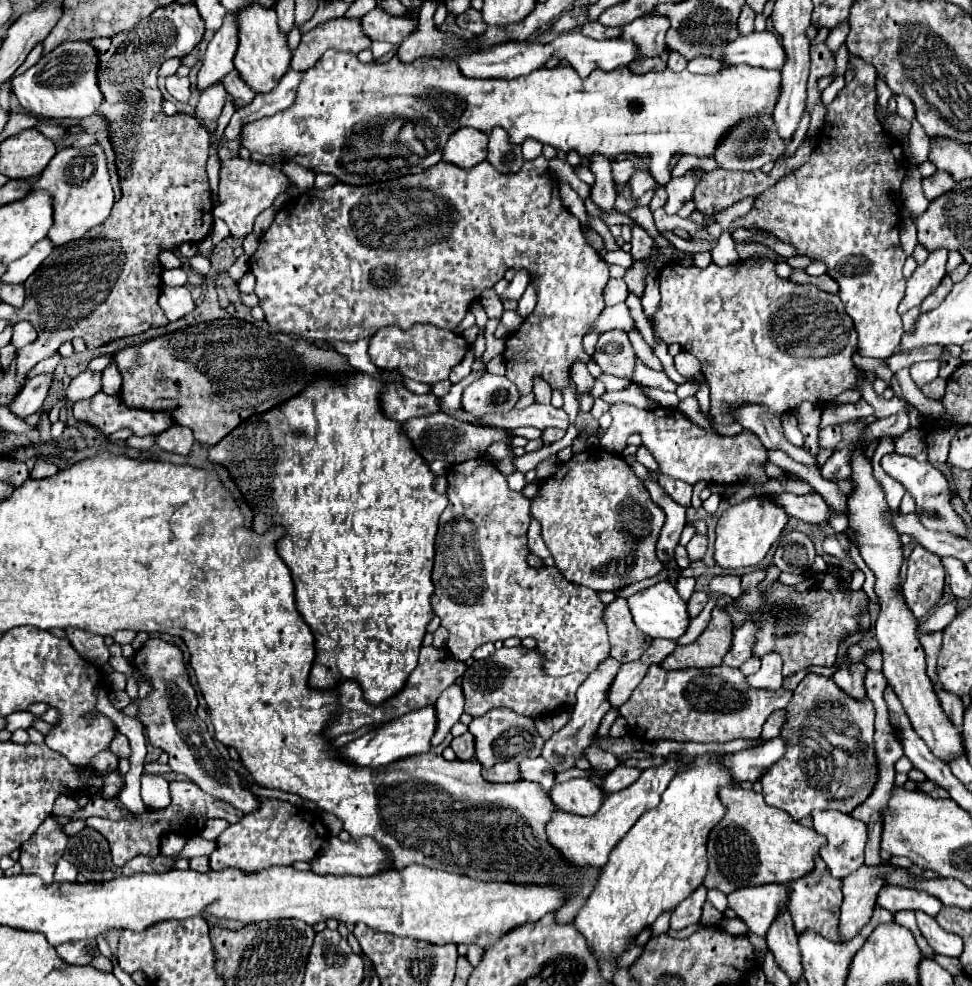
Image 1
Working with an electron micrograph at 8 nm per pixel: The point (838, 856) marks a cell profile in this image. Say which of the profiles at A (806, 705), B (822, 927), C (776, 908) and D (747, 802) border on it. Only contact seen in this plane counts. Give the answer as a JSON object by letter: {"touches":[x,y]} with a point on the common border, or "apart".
{"A":{"touches":[830,809]},"B":{"touches":[829,869]},"C":"apart","D":{"touches":[823,836]}}

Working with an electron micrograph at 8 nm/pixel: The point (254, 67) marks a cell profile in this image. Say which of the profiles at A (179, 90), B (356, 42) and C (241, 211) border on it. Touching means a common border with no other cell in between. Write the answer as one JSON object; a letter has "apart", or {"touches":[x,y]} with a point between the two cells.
{"A":"apart","B":{"touches":[290,60]},"C":"apart"}

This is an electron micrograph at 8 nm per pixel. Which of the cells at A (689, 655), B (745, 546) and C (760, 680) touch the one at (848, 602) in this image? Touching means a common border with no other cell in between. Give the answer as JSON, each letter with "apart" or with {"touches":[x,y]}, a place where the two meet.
{"A":{"touches":[729,616]},"B":"apart","C":{"touches":[781,660]}}

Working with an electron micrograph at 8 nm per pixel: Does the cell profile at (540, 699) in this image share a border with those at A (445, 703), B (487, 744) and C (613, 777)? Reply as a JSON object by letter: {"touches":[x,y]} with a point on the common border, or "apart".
{"A":{"touches":[463,696]},"B":{"touches":[504,707]},"C":"apart"}

